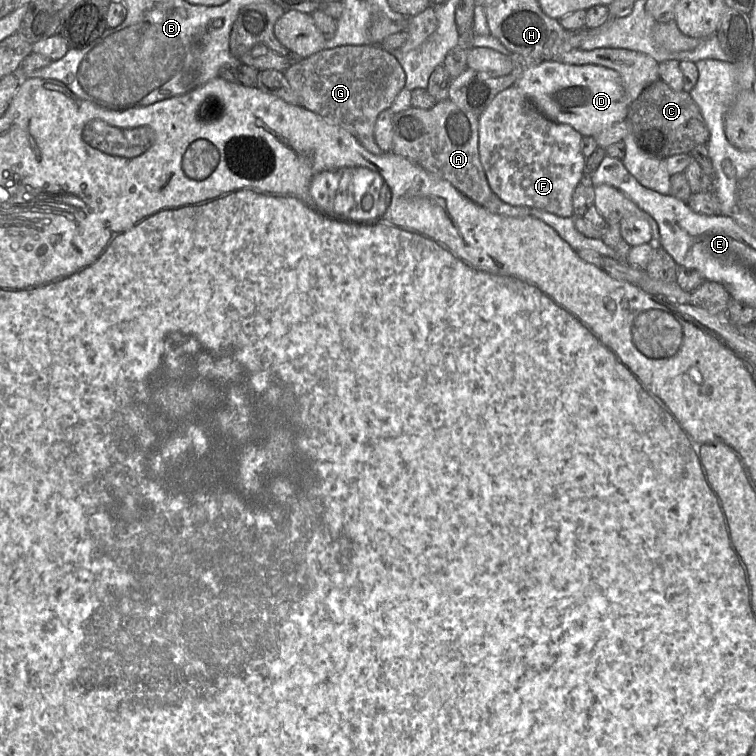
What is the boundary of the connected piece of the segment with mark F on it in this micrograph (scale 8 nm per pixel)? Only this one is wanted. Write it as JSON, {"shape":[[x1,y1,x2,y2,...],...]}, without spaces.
{"shape":[[516,85,498,93,479,118,479,156,482,167,485,171,486,178,492,191,497,194,503,201,513,206,527,206,537,208,560,217,574,217,572,196,575,188,585,179,586,158,581,152,581,141,583,135,567,124,561,124,549,119,541,113,520,91]]}

